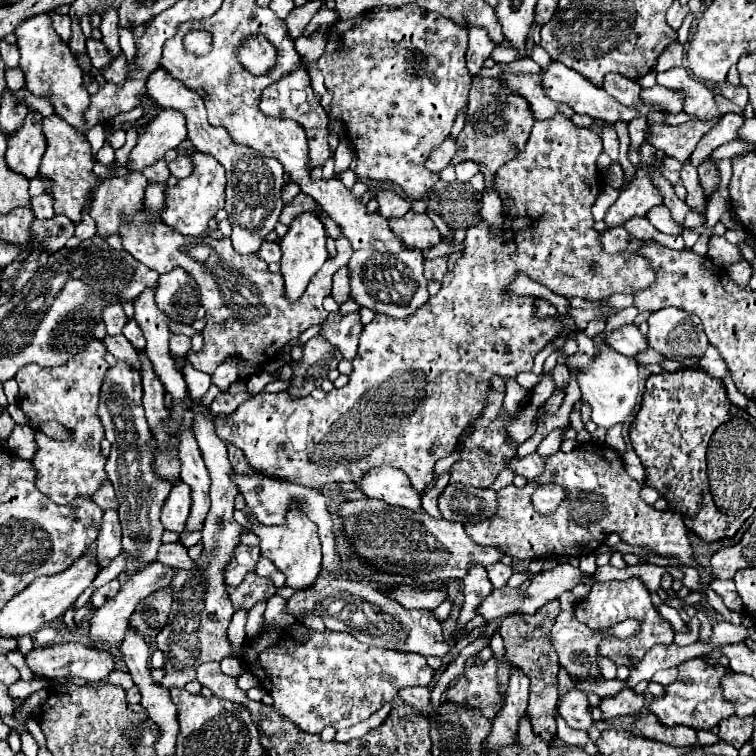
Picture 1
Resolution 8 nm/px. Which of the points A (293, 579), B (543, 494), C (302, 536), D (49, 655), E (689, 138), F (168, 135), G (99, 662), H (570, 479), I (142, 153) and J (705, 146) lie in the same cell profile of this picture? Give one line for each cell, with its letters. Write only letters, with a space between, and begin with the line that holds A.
A C
B
D G
E
F I
H
J

